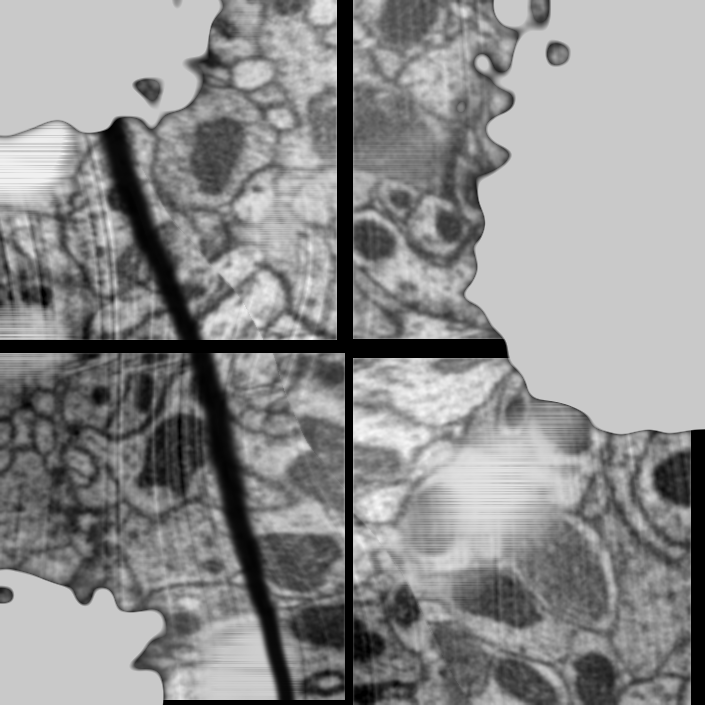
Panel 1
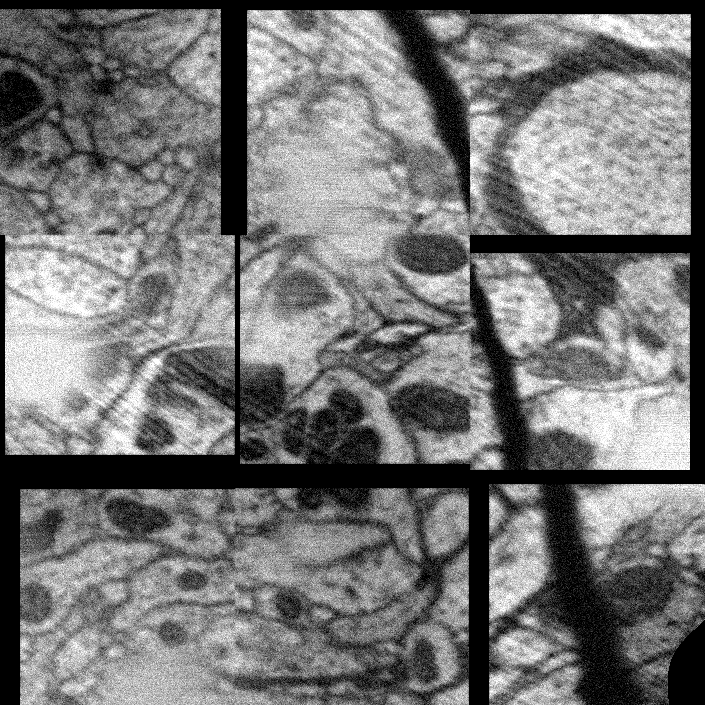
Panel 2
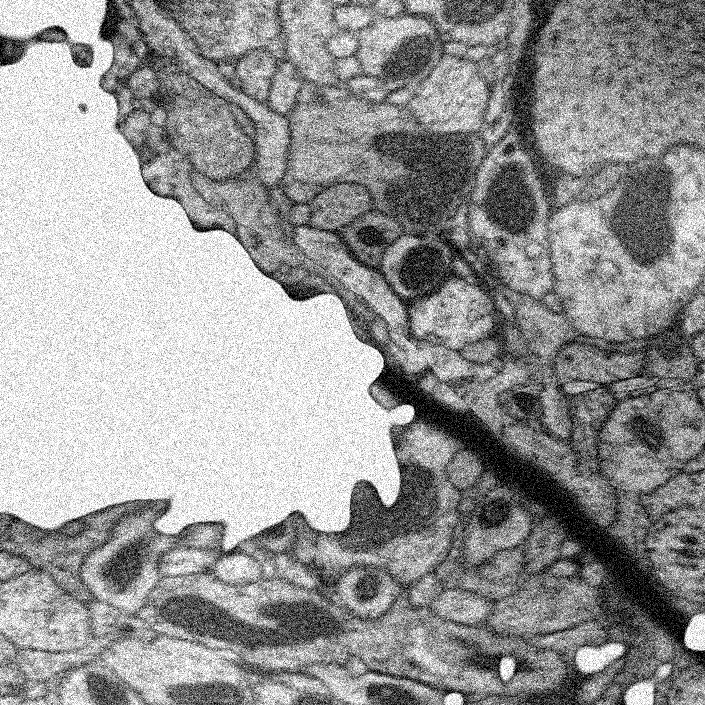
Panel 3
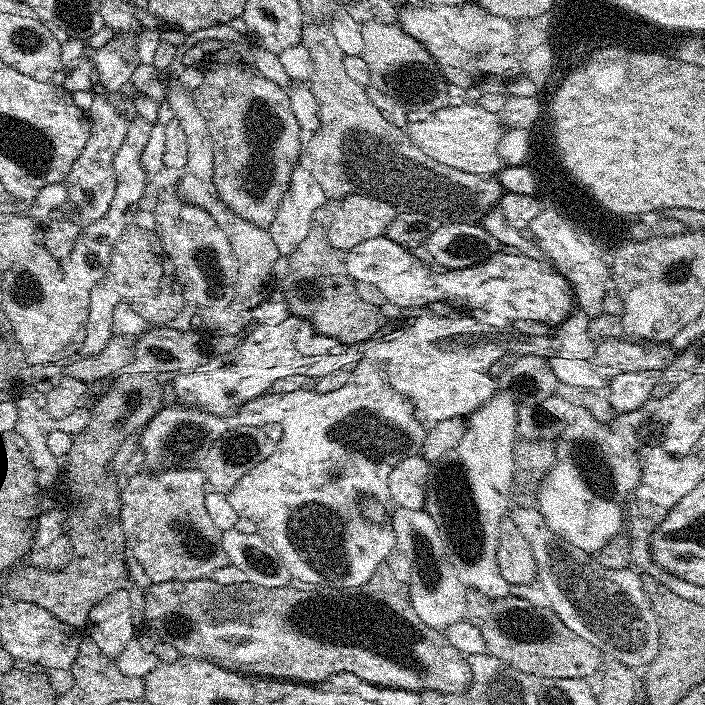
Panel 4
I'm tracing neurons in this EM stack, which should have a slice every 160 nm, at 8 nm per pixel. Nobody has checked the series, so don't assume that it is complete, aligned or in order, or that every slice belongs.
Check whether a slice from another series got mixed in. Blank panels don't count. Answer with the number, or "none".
none

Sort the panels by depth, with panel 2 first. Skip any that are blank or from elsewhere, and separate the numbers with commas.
2, 1, 4, 3

